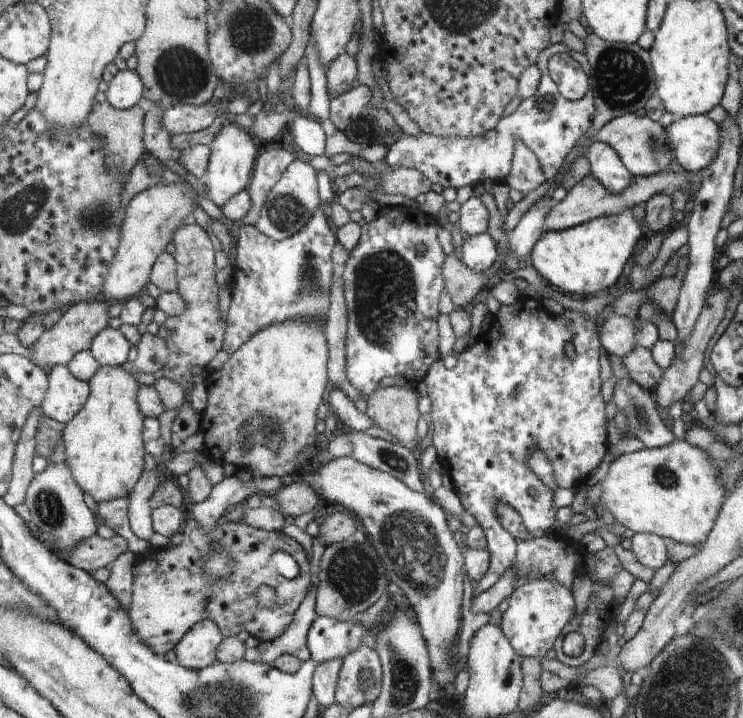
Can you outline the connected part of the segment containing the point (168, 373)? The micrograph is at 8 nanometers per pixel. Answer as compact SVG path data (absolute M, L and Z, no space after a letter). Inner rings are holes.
M190 221L189 224L184 225L175 234L173 244L177 248L174 254L178 261L178 274L179 274L179 290L182 296L185 296L186 302L189 304L189 309L182 317L169 318L164 324L170 331L170 336L167 342L171 348L171 361L164 370L163 376L175 380L181 385L188 386L194 372L192 366L202 366L207 370L210 362L218 356L220 350L225 348L226 338L226 322L222 320L222 312L220 312L220 284L216 280L216 248L214 242L210 238L210 234L200 224Z

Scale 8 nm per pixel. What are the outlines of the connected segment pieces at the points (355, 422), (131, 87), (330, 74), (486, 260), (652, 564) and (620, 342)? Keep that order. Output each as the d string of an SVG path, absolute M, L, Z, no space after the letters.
M331 387L327 403L330 410L336 413L339 423L352 431L365 432L376 425L366 413L358 411L354 403L338 387Z
M137 69L120 71L106 92L113 107L128 110L145 103L145 82Z
M346 52L333 60L325 71L327 93L330 100L346 93L352 87L354 80L356 80L356 73L356 59Z
M488 233L469 236L462 245L461 261L470 270L478 273L488 270L494 264L496 256L498 256L494 241L488 236Z
M635 533L626 545L644 566L654 570L662 568L669 559L663 538L652 533Z
M610 314L599 332L602 346L604 346L608 355L616 354L616 356L622 358L634 348L634 345L636 345L636 327L641 320L642 318L639 316L633 321L623 315Z

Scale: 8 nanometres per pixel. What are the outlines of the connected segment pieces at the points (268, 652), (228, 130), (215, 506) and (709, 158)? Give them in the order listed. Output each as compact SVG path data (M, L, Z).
M312 590L301 602L297 612L294 613L294 620L289 628L285 630L285 633L273 641L260 643L256 647L261 663L271 665L274 659L286 653L296 655L302 663L310 658L307 634L316 617L315 598L315 590Z
M230 120L225 122L210 145L212 147L211 163L208 174L202 181L208 186L209 198L223 208L230 199L248 186L248 180L251 180L250 172L253 172L252 166L256 166L254 160L257 160L258 152L248 132L244 132L244 128L238 128L238 124Z
M235 473L218 483L208 500L190 506L188 516L196 517L198 522L211 532L216 525L219 525L220 518L225 516L229 506L244 505L253 494L261 494L254 484L254 476L247 482L243 482Z
M707 115L675 118L674 122L665 128L665 135L675 161L681 164L685 172L698 173L708 168L722 146L721 125Z

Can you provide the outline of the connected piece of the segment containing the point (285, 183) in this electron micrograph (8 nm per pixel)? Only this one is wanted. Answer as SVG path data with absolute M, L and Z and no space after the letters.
M298 155L282 174L280 180L272 186L269 196L266 197L261 217L255 222L262 234L275 241L284 241L300 233L312 220L315 210L321 208L322 202L319 194L317 171L306 160L305 156Z

